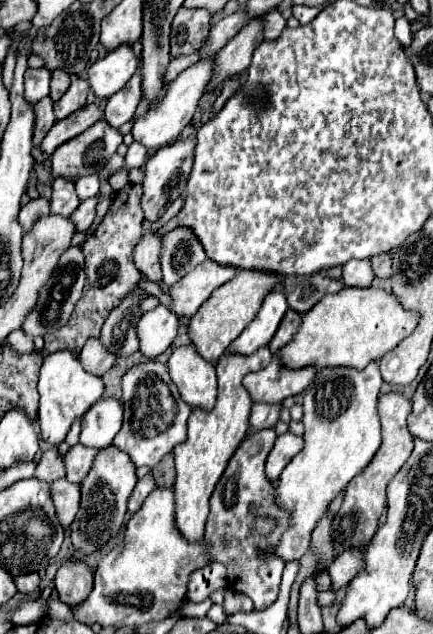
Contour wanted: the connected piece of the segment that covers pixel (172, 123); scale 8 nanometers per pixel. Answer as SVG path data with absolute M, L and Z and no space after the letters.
M214 57L208 59L208 61L198 61L190 69L180 73L180 77L176 77L176 83L172 81L168 85L168 91L166 91L164 99L158 101L154 107L150 107L142 117L132 121L132 131L130 133L132 133L134 141L142 143L144 147L148 147L152 151L156 151L162 145L168 145L170 141L174 141L180 135L180 131L190 123L190 119L192 119L192 115L198 107L198 101L204 95L204 89L210 81L212 65L214 65Z

